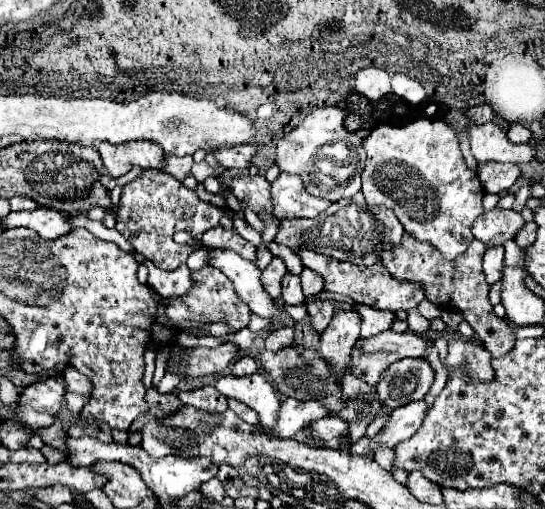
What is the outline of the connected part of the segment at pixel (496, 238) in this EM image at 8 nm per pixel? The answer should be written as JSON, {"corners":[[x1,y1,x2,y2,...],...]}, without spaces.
{"corners":[[495,208,485,212,473,224,473,236,485,244,485,248,503,246,507,240,515,240,517,232,525,226,525,218,515,210]]}

